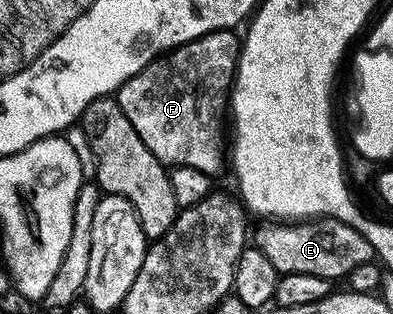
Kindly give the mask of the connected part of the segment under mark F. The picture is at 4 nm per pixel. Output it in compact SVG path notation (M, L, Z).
M235 32L227 33L211 33L202 39L198 39L189 45L183 45L180 49L174 49L171 53L160 58L150 67L146 67L138 75L134 75L134 79L130 79L120 88L118 100L122 111L126 115L126 119L130 119L130 123L134 123L134 131L138 131L138 135L142 138L142 143L146 143L146 147L150 147L150 151L156 156L165 167L172 169L193 169L194 171L202 171L209 175L216 175L220 168L225 168L226 153L220 150L220 120L225 120L226 110L230 105L230 94L232 91L232 83L236 80L236 68L240 62L240 50L242 48L241 38Z

